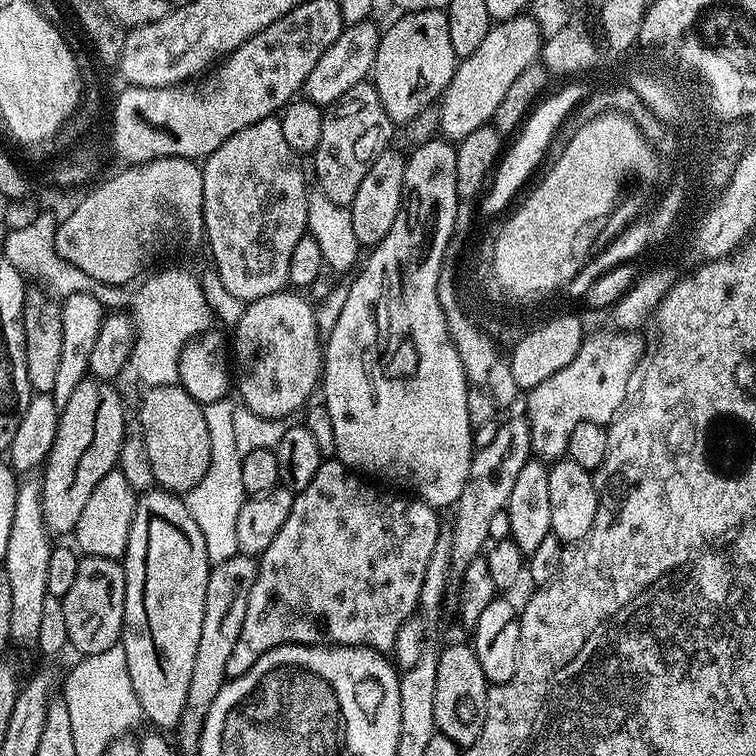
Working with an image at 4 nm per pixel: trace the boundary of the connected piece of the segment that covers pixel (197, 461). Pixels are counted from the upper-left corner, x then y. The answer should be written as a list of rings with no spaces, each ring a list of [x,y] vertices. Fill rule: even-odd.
[[[176,384],[150,388],[143,394],[138,423],[146,442],[146,454],[150,454],[150,470],[154,470],[154,478],[163,491],[186,494],[198,486],[198,482],[202,482],[202,474],[206,474],[206,466],[210,466],[210,430],[206,430],[204,409],[184,388]]]

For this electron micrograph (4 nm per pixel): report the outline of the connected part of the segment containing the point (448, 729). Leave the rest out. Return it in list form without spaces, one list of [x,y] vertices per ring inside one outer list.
[[[471,643],[441,647],[438,658],[438,682],[434,689],[436,731],[446,734],[446,738],[459,744],[461,749],[470,747],[482,734],[489,687]]]

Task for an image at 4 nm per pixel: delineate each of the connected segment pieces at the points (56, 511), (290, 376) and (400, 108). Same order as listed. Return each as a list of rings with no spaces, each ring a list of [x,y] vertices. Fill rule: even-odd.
[[[86,378],[78,386],[74,386],[74,394],[66,402],[64,408],[59,409],[57,422],[57,436],[54,438],[53,448],[42,465],[42,518],[49,533],[59,538],[67,534],[75,533],[78,526],[78,517],[89,500],[94,486],[102,482],[107,472],[113,471],[120,462],[120,447],[124,441],[126,431],[126,419],[124,420],[124,400],[116,389],[115,383],[95,378]]]
[[[285,290],[282,292],[276,292],[274,295],[267,295],[266,298],[260,298],[253,301],[249,301],[242,314],[242,318],[239,319],[234,326],[234,350],[232,346],[232,368],[234,371],[234,386],[238,394],[242,398],[241,403],[243,407],[251,410],[252,413],[258,414],[259,417],[270,418],[271,420],[287,419],[292,417],[291,415],[296,411],[301,411],[307,402],[312,398],[310,397],[312,392],[317,391],[322,371],[323,371],[323,343],[322,334],[317,330],[317,320],[315,314],[315,307],[304,300],[301,293]]]
[[[427,8],[417,12],[405,12],[397,15],[397,20],[380,33],[378,54],[374,58],[370,82],[376,88],[378,98],[391,118],[393,125],[403,126],[411,122],[418,114],[429,111],[444,95],[450,78],[454,78],[458,57],[450,42],[450,22],[447,11],[438,8]]]

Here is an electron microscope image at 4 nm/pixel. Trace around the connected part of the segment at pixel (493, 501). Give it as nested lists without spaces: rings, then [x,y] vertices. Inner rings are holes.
[[[523,415],[512,416],[504,421],[501,419],[497,423],[492,441],[473,451],[470,474],[466,474],[466,486],[462,486],[462,494],[451,513],[453,516],[450,517],[452,526],[450,558],[453,573],[463,572],[466,566],[470,566],[470,562],[474,562],[476,556],[485,551],[489,543],[492,516],[507,509],[510,490],[518,479],[522,466],[526,466],[531,456],[530,426]]]

